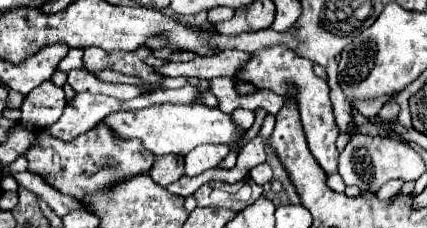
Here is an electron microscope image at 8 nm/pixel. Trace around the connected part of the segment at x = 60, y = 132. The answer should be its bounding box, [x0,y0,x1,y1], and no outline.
[51,93,123,141]

